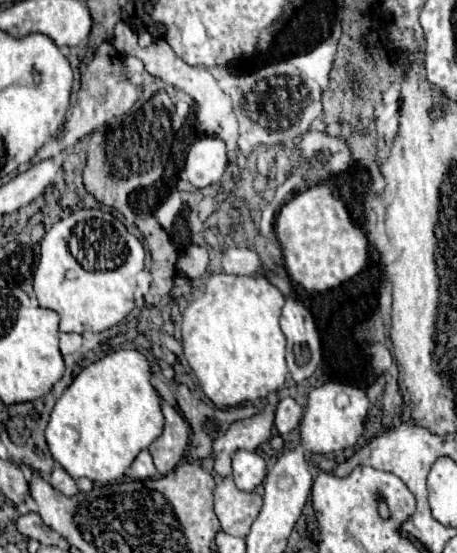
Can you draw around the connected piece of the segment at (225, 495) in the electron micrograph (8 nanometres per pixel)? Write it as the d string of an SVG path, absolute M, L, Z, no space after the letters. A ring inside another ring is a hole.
M231 477L221 479L215 489L215 513L221 521L221 529L229 535L245 537L259 515L261 505L263 497L259 493L245 493L237 489Z

